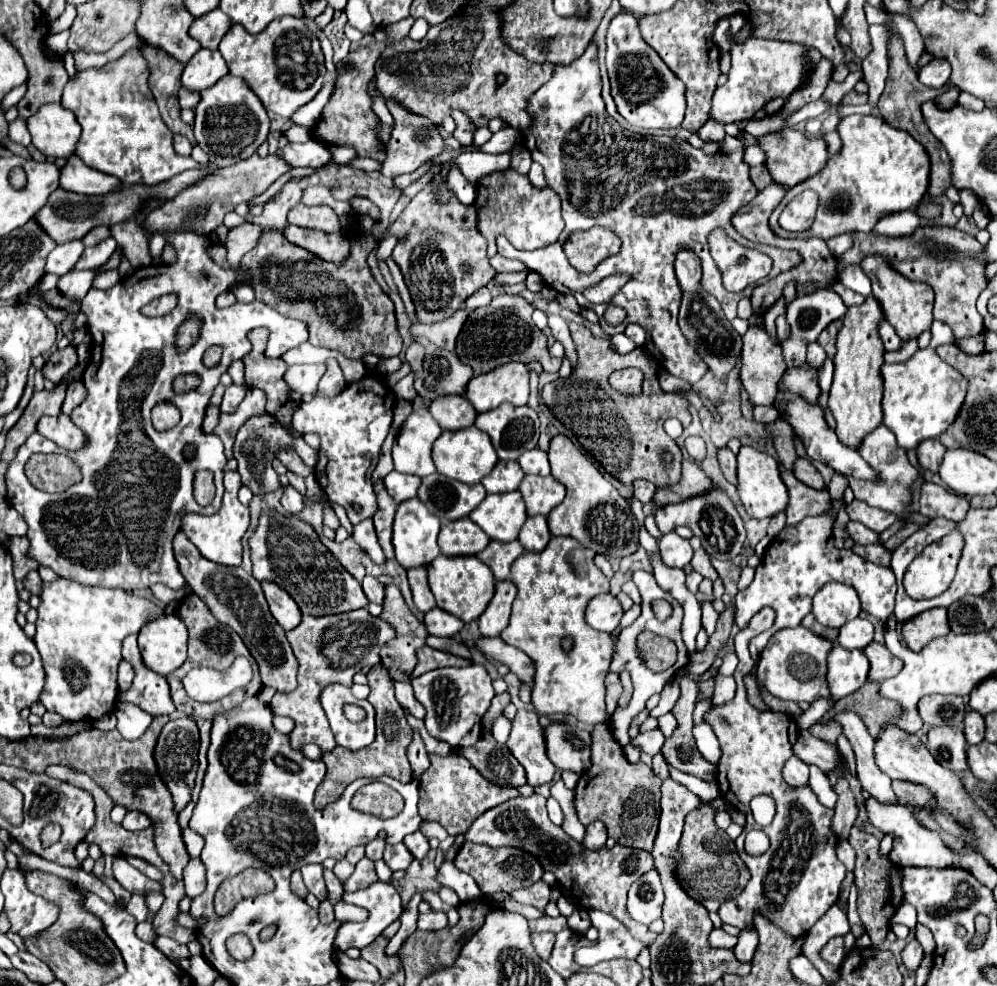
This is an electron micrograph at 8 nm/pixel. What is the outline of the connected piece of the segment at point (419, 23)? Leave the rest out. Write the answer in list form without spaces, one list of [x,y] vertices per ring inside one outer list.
[[[420,18],[420,20],[416,20],[416,22],[412,24],[412,28],[410,28],[410,34],[408,34],[408,36],[410,36],[412,40],[422,40],[422,38],[426,36],[428,28],[430,28],[430,24],[428,24],[426,20],[422,20],[422,18]]]

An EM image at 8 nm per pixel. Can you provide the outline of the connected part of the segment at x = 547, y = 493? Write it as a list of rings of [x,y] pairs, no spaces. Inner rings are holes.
[[[526,476],[518,488],[524,496],[528,516],[548,514],[564,500],[566,488],[554,476]]]

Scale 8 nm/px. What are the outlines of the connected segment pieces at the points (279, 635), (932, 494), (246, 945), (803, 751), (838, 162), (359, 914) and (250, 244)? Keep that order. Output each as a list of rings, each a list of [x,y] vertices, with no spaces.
[[[182,530],[174,536],[174,558],[178,562],[180,574],[186,578],[192,592],[202,598],[202,602],[220,622],[232,626],[232,630],[244,640],[246,648],[250,650],[250,654],[258,664],[262,682],[266,686],[276,688],[278,692],[290,692],[292,688],[296,688],[296,670],[298,670],[296,656],[292,654],[292,648],[286,640],[282,626],[274,620],[274,616],[268,610],[260,582],[242,568],[228,568],[208,562]]]
[[[924,482],[920,494],[920,514],[930,518],[946,518],[952,522],[962,522],[966,518],[970,504],[962,496],[950,494],[946,488]]]
[[[244,934],[232,936],[232,938],[226,942],[226,946],[228,946],[230,954],[232,954],[236,960],[248,960],[248,958],[252,958],[252,954],[254,954],[254,948],[252,948],[250,940],[248,940]]]
[[[808,730],[800,732],[800,738],[792,746],[794,756],[798,756],[806,764],[814,764],[824,772],[832,772],[842,764],[838,748],[834,744],[828,744],[816,736],[812,736]]]
[[[852,114],[840,120],[838,134],[842,140],[840,154],[830,156],[828,164],[818,174],[790,188],[784,196],[784,202],[780,202],[780,206],[772,212],[770,228],[776,236],[800,236],[784,232],[778,226],[778,216],[784,206],[802,190],[814,190],[818,194],[816,220],[812,228],[802,236],[814,236],[824,240],[846,232],[872,232],[880,218],[894,212],[910,210],[928,192],[928,154],[924,146],[920,146],[910,134],[904,134],[904,130],[892,128],[880,116]]]
[[[340,901],[334,906],[334,915],[341,922],[360,922],[367,919],[368,912],[362,907]]]
[[[244,222],[236,228],[232,228],[228,232],[228,238],[226,238],[226,244],[224,244],[224,248],[228,250],[228,262],[240,264],[242,256],[258,244],[260,234],[262,234],[262,228],[256,226],[256,224],[250,224],[250,222]]]

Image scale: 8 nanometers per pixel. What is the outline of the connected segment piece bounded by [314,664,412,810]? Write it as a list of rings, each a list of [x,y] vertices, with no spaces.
[[[380,664],[370,668],[368,680],[370,680],[370,690],[372,690],[370,696],[368,696],[368,702],[376,710],[376,740],[372,742],[372,746],[368,746],[360,752],[350,752],[350,750],[344,750],[344,748],[334,748],[332,752],[324,752],[322,760],[326,762],[328,772],[326,772],[326,778],[322,780],[322,784],[318,786],[318,790],[316,790],[314,806],[318,810],[336,802],[342,796],[344,788],[352,780],[358,780],[358,778],[364,778],[364,776],[378,778],[378,776],[386,774],[386,776],[392,776],[400,782],[412,780],[412,770],[410,770],[408,758],[406,758],[408,742],[412,742],[412,726],[408,724],[404,710],[394,696],[394,680],[390,678],[388,670],[384,670],[384,666],[380,666]]]

